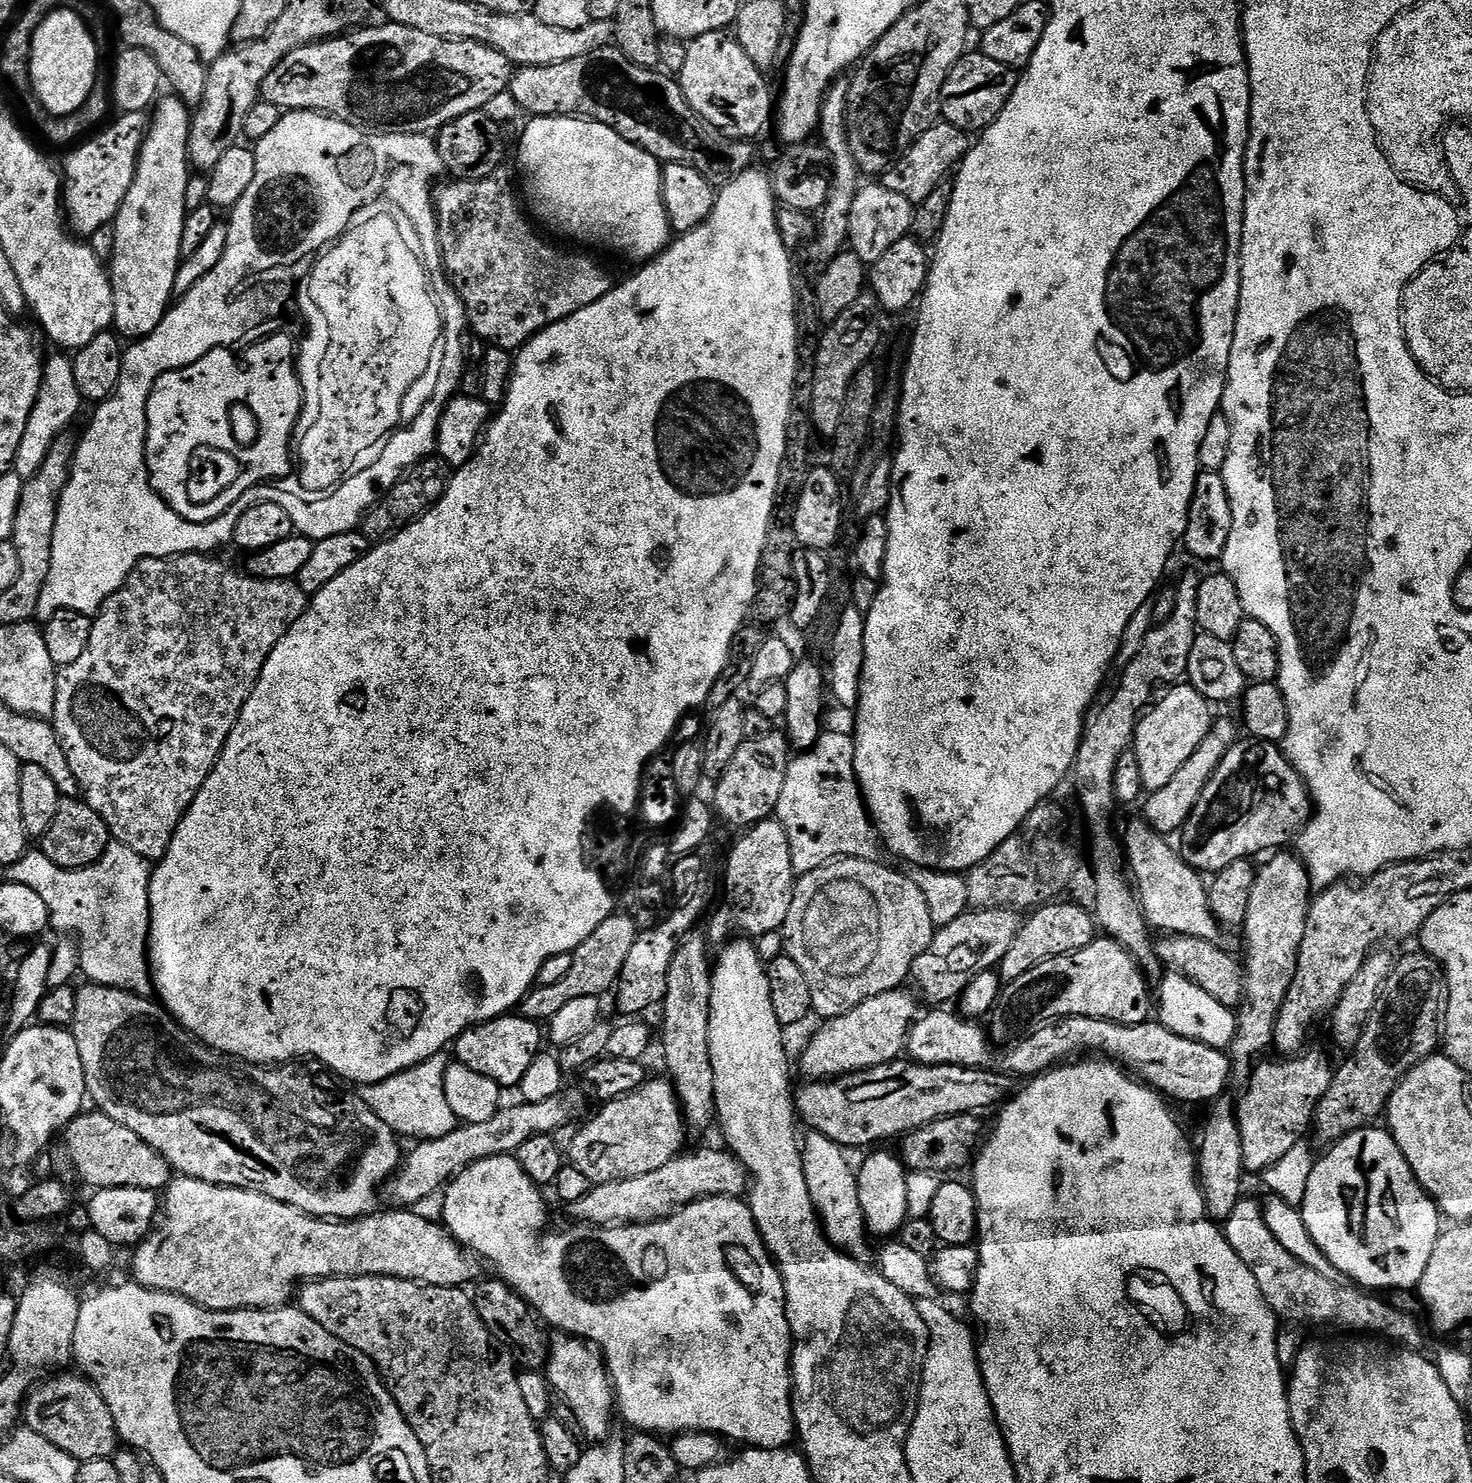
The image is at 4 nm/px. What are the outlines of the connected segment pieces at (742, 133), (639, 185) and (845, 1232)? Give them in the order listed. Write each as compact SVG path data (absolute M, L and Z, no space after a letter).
M731 31L711 32L702 34L687 45L686 62L678 75L680 89L686 102L694 110L694 114L702 117L707 127L715 130L727 140L755 141L755 136L768 124L768 119L774 116L774 92L768 85L765 73L754 62L750 62L750 54L736 41Z
M533 116L527 121L524 133L520 136L520 172L524 175L524 192L528 195L527 207L532 207L531 215L541 220L548 228L561 232L568 240L577 240L580 244L593 244L596 248L608 247L610 251L625 256L628 260L651 262L672 243L674 233L672 223L666 214L666 206L662 198L662 164L649 152L634 146L634 142L626 142L622 134L618 134L610 126L599 124L597 120L586 120L575 116Z
M809 1131L807 1135L802 1140L804 1171L810 1174L812 1204L816 1207L824 1234L835 1248L847 1252L849 1256L864 1258L868 1252L869 1237L866 1235L862 1202L858 1202L858 1182L853 1165L852 1168L848 1165L848 1160L844 1157L847 1156L845 1149L830 1142L830 1138L813 1131Z

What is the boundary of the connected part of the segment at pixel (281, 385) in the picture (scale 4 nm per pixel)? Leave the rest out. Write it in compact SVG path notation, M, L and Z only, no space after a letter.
M273 334L265 336L263 340L257 340L256 343L247 345L240 353L235 356L232 348L216 348L210 354L198 358L190 366L182 369L176 369L173 372L163 372L154 382L152 393L148 399L146 410L144 410L144 458L148 470L154 474L154 486L174 506L188 506L184 502L190 502L194 506L204 508L206 514L206 526L213 521L220 520L221 516L228 515L228 512L247 496L248 492L259 491L260 489L269 489L275 491L280 486L278 478L285 479L288 476L288 464L292 464L292 452L288 452L288 432L292 432L292 420L298 420L302 414L304 396L303 388L300 385L299 374L297 372L297 353L298 344L295 340L285 334Z

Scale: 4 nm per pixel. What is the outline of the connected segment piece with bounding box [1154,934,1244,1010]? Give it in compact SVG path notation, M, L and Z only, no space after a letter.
M1164 934L1155 941L1156 957L1169 973L1185 976L1194 986L1206 990L1214 1002L1233 1010L1244 1002L1244 966L1233 953L1227 952L1220 943L1206 942L1206 938L1173 936Z

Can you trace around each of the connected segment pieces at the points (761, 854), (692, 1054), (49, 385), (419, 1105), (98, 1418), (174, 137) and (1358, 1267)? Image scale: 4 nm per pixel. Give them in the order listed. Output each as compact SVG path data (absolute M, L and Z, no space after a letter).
M769 818L758 822L741 836L744 837L733 846L728 856L728 869L724 872L728 908L722 909L713 918L712 925L706 928L707 939L717 946L723 945L728 940L728 932L735 928L748 938L780 932L786 914L790 914L792 891L796 889L798 877L794 874L794 866L790 866L790 842L779 820Z
M693 930L687 936L681 939L676 945L676 953L670 962L670 970L666 974L666 994L664 995L664 1003L662 1011L664 1011L664 1033L660 1036L660 1044L664 1047L664 1064L668 1067L666 1073L667 1079L670 1081L673 1088L676 1090L676 1096L680 1099L680 1111L684 1114L684 1123L689 1129L692 1128L708 1128L713 1127L716 1120L716 1091L714 1090L714 1066L710 1058L710 994L712 993L712 969L713 965L708 962L708 948L710 949L709 941L706 939L705 933L699 930Z
M64 354L49 355L44 361L44 377L38 398L34 402L34 410L30 410L30 422L26 422L26 434L22 434L22 442L18 442L18 454L14 471L21 481L38 474L38 466L46 458L50 446L69 431L68 428L76 420L76 411L82 407L78 382L74 382L74 366L71 359Z
M439 1052L426 1058L426 1062L418 1062L418 1066L410 1066L410 1070L402 1070L377 1084L363 1085L358 1094L397 1137L409 1136L412 1142L446 1138L446 1134L458 1126L454 1110L450 1110L446 1102L445 1083L449 1063L449 1053Z
M56 1374L45 1379L29 1395L25 1406L23 1423L28 1423L28 1428L32 1432L37 1432L39 1439L46 1444L53 1444L58 1450L70 1454L75 1460L110 1460L116 1455L121 1447L120 1432L116 1429L114 1414L110 1414L110 1406L102 1398L102 1394L96 1389L95 1384L83 1374L76 1376L64 1376L68 1374Z
M166 96L151 113L136 163L136 177L114 221L116 237L110 261L114 294L112 323L115 331L128 342L149 336L168 313L174 300L174 278L182 259L180 247L186 215L186 188L190 177L188 135L192 112L179 96Z
M1365 1126L1343 1136L1325 1151L1328 1153L1321 1160L1319 1157L1313 1163L1302 1205L1306 1230L1310 1230L1310 1238L1318 1242L1322 1254L1326 1254L1353 1285L1364 1290L1415 1289L1422 1274L1426 1274L1430 1254L1434 1254L1434 1242L1438 1242L1442 1231L1442 1213L1418 1182L1391 1132L1376 1127Z

